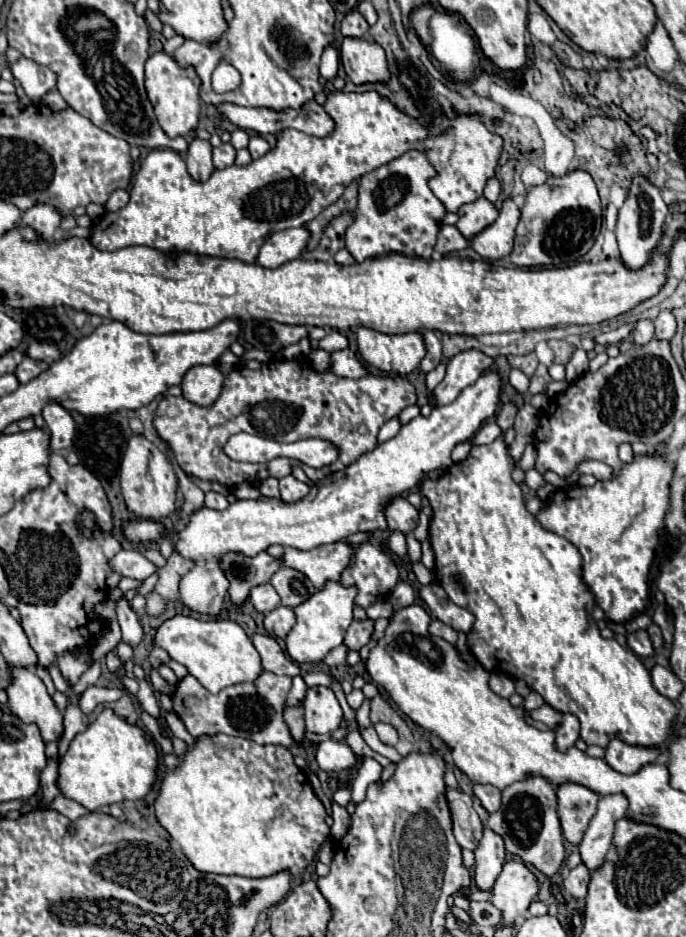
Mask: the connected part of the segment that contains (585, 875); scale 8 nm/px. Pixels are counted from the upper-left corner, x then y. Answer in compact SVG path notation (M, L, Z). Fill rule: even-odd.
M579 864L577 868L569 870L567 878L563 880L563 886L571 892L573 898L583 900L587 896L587 886L589 886L589 870L585 870L585 864Z

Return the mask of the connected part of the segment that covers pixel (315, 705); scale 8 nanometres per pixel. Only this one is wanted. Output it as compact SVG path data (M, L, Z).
M309 688L305 696L305 728L313 734L331 734L343 722L341 706L329 688Z

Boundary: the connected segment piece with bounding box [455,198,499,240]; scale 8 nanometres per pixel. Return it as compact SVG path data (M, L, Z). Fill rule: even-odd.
M479 198L477 202L471 202L469 206L463 206L459 210L459 222L455 226L467 240L471 240L475 234L485 230L489 224L493 224L497 214L499 212L491 202L485 202L485 198Z

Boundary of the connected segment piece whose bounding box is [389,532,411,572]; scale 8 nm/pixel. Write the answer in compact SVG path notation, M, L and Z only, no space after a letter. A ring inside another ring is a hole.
M393 532L391 534L391 550L399 556L399 560L407 566L407 570L411 572L411 560L409 560L409 554L407 554L407 542L405 542L405 536L401 532Z

